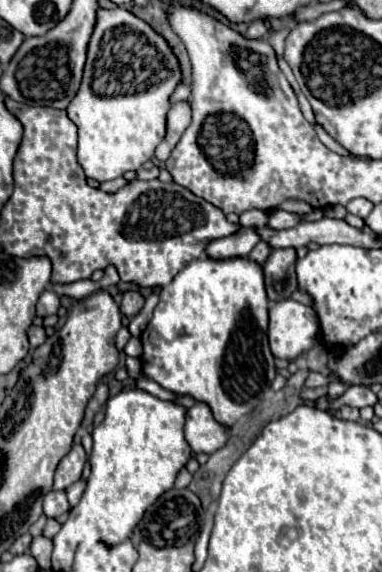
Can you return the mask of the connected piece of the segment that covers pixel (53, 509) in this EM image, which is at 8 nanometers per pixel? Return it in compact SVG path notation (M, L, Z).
M48 491L48 495L44 495L44 515L46 517L60 517L64 511L68 511L68 499L66 499L66 491Z

